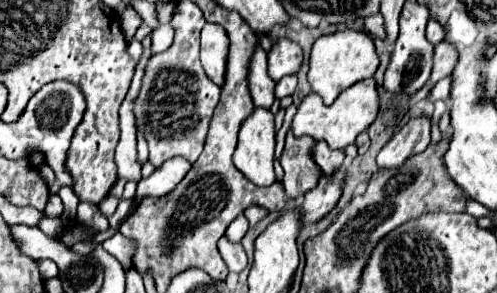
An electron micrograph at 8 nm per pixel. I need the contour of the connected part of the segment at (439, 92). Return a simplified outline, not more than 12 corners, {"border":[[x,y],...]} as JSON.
{"border":[[450,79],[438,81],[432,87],[428,99],[436,103],[450,93]]}

